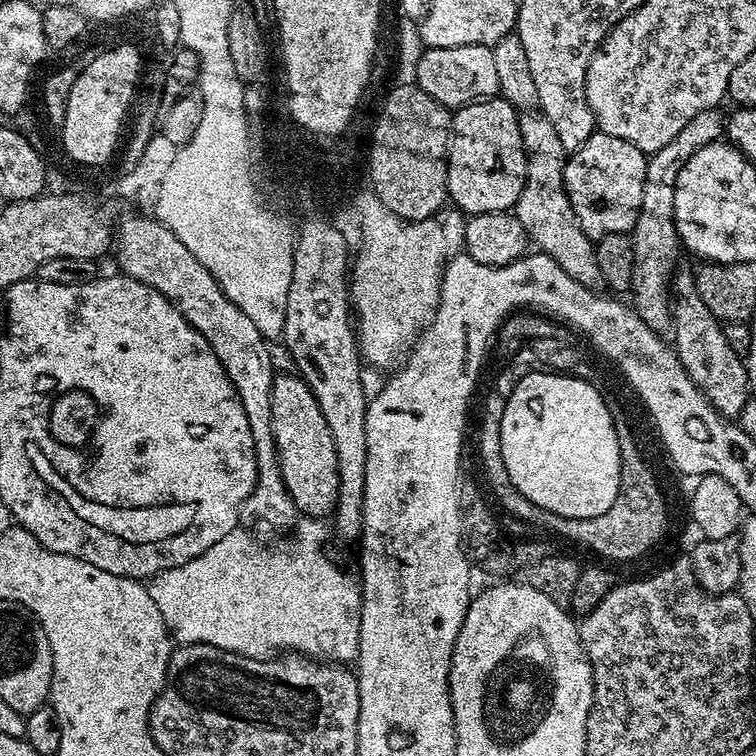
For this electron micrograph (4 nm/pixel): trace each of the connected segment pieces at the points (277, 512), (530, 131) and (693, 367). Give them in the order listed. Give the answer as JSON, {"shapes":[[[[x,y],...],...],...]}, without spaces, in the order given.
{"shapes":[[[[136,215],[134,218],[119,221],[114,232],[114,256],[115,252],[116,260],[120,263],[119,271],[123,275],[158,290],[158,294],[162,294],[167,300],[172,301],[176,305],[176,309],[184,315],[186,322],[190,322],[190,326],[194,326],[194,330],[198,330],[198,334],[202,334],[202,338],[206,338],[210,350],[214,350],[218,362],[222,362],[222,366],[234,386],[236,396],[242,402],[242,410],[246,410],[246,422],[250,422],[250,430],[254,438],[256,485],[250,498],[246,498],[246,502],[240,508],[241,521],[248,526],[260,523],[265,524],[268,528],[291,529],[298,519],[298,513],[296,503],[286,490],[286,482],[282,478],[280,469],[280,460],[276,457],[276,443],[272,429],[272,382],[276,379],[278,372],[277,369],[272,369],[272,352],[268,349],[269,341],[260,333],[258,326],[254,326],[254,322],[250,322],[250,318],[246,318],[246,314],[242,314],[242,310],[238,310],[238,306],[234,306],[234,302],[230,302],[230,298],[226,298],[226,294],[220,289],[220,283],[213,278],[210,270],[206,270],[206,266],[202,266],[202,262],[198,262],[198,258],[194,258],[194,254],[190,254],[190,250],[186,250],[186,246],[182,246],[180,239],[167,226],[161,224],[151,215]]],[[[524,110],[519,113],[519,118],[522,150],[526,154],[526,182],[522,186],[522,194],[516,203],[514,215],[518,218],[518,222],[522,222],[522,230],[526,230],[529,241],[539,251],[554,258],[554,262],[558,262],[558,266],[562,266],[562,270],[566,270],[566,274],[570,274],[570,278],[574,278],[574,282],[582,282],[588,288],[595,289],[601,283],[596,246],[582,230],[564,185],[564,167],[568,165],[570,154],[562,146],[562,141],[559,140],[553,124],[550,123],[550,118],[546,118],[543,112]]],[[[681,267],[673,275],[670,285],[670,299],[672,301],[672,331],[670,336],[674,341],[675,354],[682,362],[686,374],[700,387],[702,394],[714,406],[714,410],[721,416],[736,418],[736,415],[748,404],[748,395],[750,395],[748,369],[745,361],[738,354],[734,354],[734,350],[730,350],[730,346],[726,342],[724,324],[717,320],[714,314],[710,314],[710,310],[706,310],[706,302],[702,302],[702,298],[698,298],[693,269],[691,267],[689,269],[683,268]]]]}

